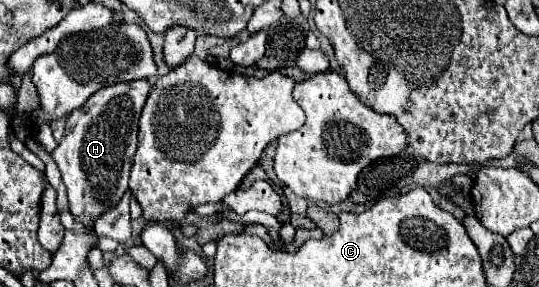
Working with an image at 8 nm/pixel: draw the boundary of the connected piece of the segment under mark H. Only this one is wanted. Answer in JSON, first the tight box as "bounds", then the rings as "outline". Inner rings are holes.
{"bounds":[52,80,152,228],"outline":[[[148,80],[120,82],[102,88],[90,96],[82,108],[68,116],[64,138],[52,152],[68,188],[70,212],[90,228],[94,226],[94,220],[102,212],[110,210],[128,190],[128,176],[136,152],[138,120],[150,90],[152,84]]]}

